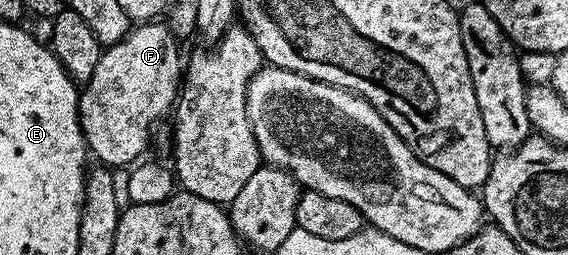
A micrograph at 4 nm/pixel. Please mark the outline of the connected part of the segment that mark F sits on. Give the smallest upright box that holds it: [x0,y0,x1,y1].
[78,21,184,169]

